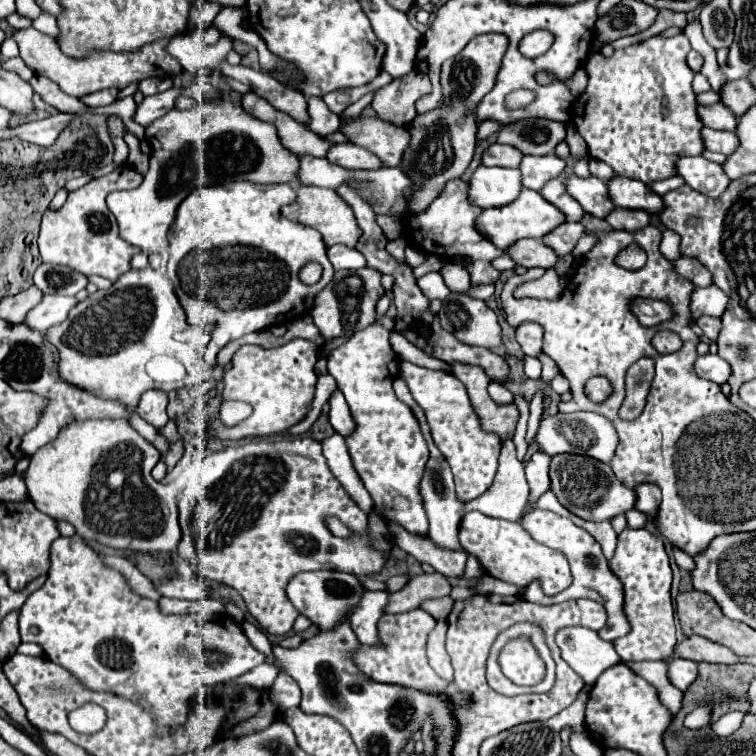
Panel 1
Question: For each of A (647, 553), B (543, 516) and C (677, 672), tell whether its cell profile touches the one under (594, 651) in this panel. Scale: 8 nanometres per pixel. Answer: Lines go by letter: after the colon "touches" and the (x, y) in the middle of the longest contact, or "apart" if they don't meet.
A: touches (617, 652)
B: touches (603, 639)
C: apart

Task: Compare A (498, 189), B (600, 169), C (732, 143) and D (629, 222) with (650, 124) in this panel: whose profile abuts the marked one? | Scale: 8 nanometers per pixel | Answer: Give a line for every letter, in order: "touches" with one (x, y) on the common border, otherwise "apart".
A: apart
B: touches (605, 163)
C: touches (703, 138)
D: apart

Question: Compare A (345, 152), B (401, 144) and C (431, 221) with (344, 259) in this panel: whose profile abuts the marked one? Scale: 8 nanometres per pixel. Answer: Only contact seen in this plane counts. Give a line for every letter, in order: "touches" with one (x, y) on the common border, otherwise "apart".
A: apart
B: apart
C: apart

